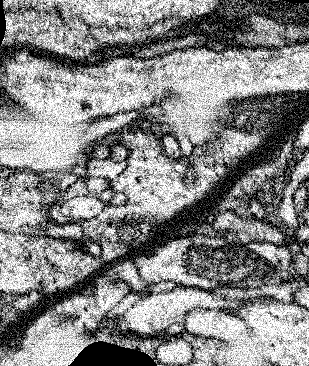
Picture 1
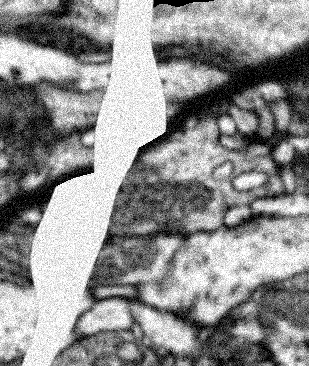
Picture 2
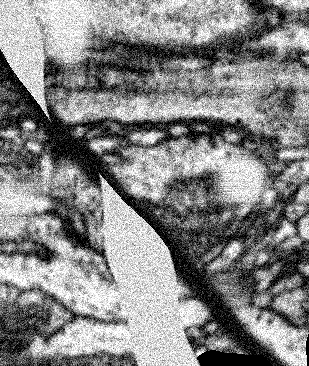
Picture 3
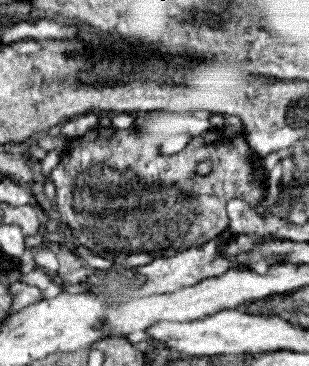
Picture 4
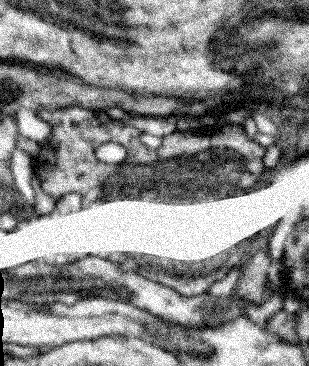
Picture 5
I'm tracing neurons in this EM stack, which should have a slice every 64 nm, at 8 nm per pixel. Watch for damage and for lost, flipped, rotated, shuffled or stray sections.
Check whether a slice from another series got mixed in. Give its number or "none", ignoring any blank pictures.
none

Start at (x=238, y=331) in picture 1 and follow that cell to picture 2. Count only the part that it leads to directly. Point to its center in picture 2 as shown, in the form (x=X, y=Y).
(x=109, y=316)

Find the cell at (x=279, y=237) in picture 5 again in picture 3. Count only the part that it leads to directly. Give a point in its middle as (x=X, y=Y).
(x=308, y=192)

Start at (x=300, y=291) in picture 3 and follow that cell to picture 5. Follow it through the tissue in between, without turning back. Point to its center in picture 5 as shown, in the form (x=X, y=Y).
(x=283, y=325)

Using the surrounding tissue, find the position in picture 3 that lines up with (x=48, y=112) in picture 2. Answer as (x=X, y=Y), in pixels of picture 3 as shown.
(x=257, y=100)

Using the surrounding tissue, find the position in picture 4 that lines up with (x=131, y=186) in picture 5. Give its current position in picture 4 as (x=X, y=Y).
(x=178, y=206)

